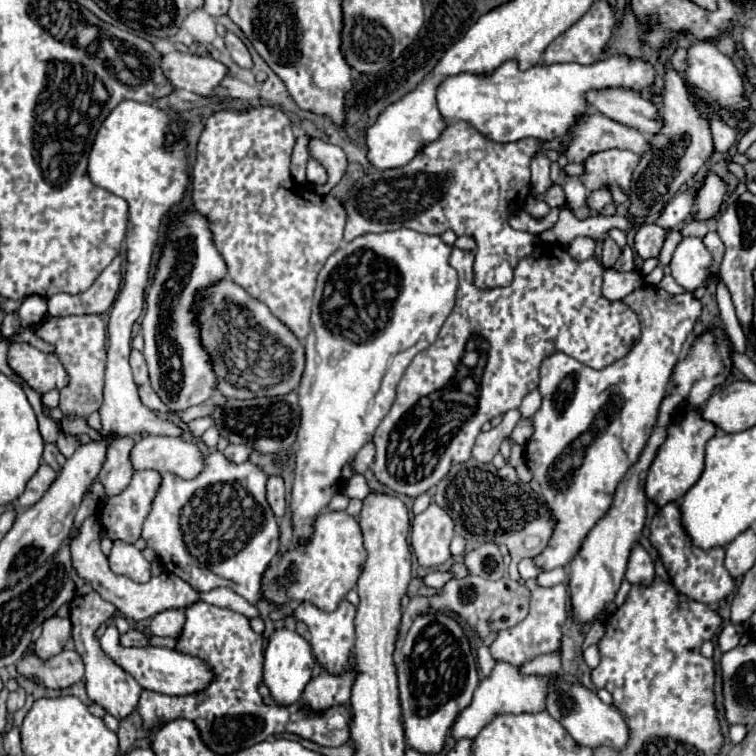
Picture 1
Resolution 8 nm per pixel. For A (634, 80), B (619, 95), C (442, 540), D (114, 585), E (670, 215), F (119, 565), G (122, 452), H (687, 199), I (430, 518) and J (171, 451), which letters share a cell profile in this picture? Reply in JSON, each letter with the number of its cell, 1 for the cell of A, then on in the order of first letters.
{"A":1,"B":2,"C":3,"D":4,"E":5,"F":6,"G":7,"H":5,"I":3,"J":8}

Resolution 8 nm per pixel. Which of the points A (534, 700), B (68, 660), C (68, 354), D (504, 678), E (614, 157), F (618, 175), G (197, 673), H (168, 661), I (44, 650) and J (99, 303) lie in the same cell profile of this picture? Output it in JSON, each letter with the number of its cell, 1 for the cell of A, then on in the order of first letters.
{"A":1,"B":2,"C":3,"D":1,"E":4,"F":4,"G":5,"H":5,"I":6,"J":7}

